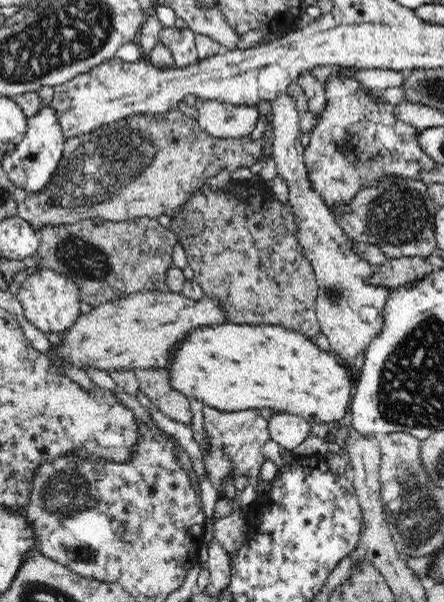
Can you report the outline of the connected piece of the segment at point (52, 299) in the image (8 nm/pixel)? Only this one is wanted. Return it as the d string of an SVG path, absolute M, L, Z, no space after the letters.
M45 266L37 268L21 283L16 297L21 303L27 320L46 334L50 332L64 333L80 315L79 287L71 279L67 279L61 273Z

